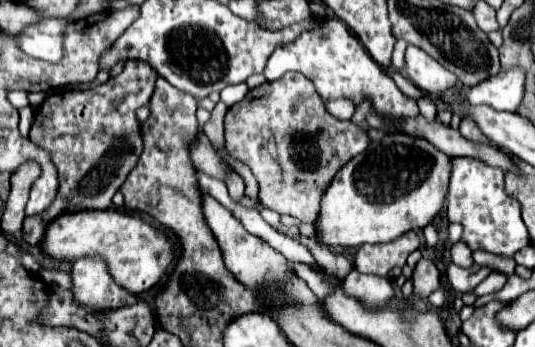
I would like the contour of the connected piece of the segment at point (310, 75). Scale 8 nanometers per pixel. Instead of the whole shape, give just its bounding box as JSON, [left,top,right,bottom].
[264,18,420,122]

